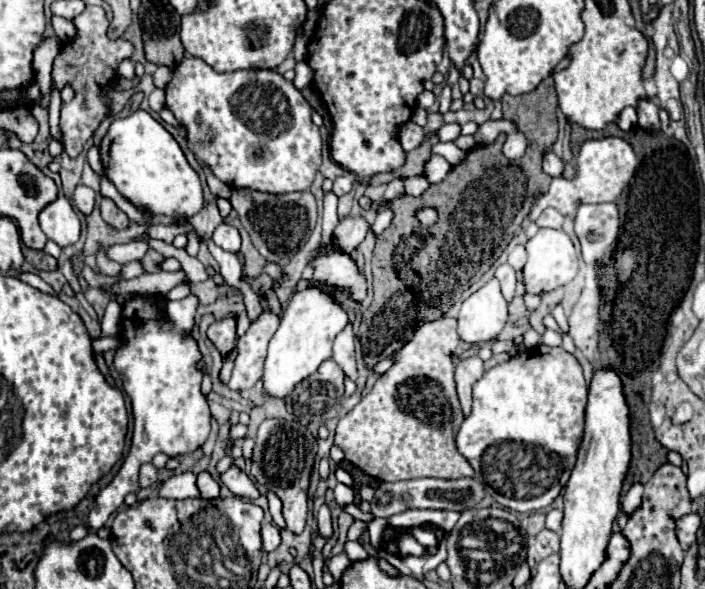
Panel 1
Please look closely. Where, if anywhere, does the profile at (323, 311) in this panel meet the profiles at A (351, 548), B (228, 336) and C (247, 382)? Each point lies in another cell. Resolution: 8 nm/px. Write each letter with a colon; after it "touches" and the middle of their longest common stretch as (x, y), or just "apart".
A: apart
B: apart
C: touches (267, 346)

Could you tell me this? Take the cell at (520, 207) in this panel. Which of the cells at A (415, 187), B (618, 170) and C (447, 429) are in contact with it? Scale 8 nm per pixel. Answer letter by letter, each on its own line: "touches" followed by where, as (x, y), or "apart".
A: touches (418, 195)
B: touches (539, 195)
C: touches (415, 332)

